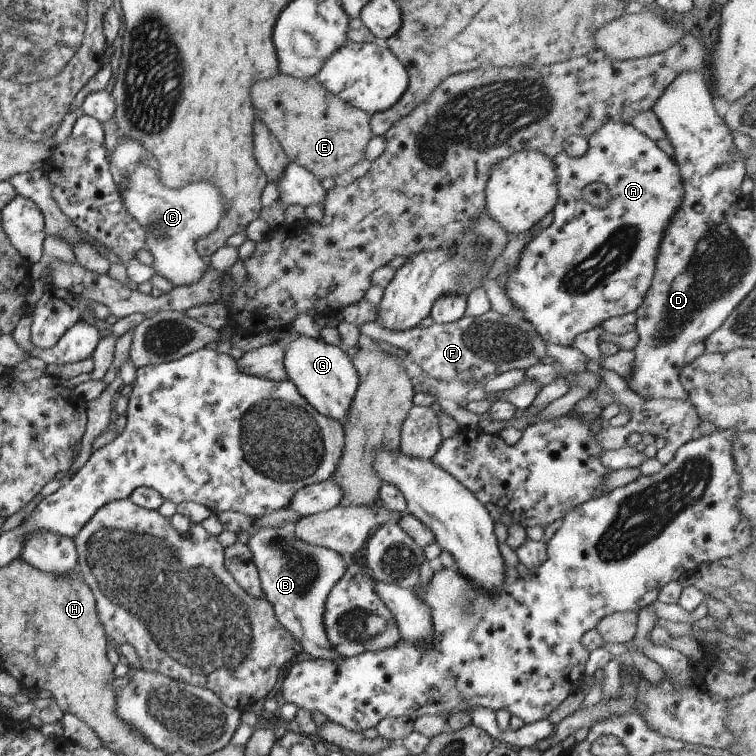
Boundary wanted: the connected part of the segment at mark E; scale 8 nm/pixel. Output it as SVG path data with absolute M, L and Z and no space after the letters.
M279 72L274 75L272 80L256 82L252 86L250 98L252 98L252 106L256 108L258 121L261 121L265 128L274 135L290 162L309 170L319 180L336 178L340 174L349 176L348 170L364 159L366 146L374 136L370 114L344 102L339 96L326 90L322 83L316 82L312 77L299 79Z

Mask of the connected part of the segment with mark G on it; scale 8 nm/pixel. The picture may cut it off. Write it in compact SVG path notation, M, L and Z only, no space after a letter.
M295 335L284 343L284 347L288 379L296 385L297 391L319 413L344 424L359 385L358 371L346 352L326 343L322 338L304 335Z

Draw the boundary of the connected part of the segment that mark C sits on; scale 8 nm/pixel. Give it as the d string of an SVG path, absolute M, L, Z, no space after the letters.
M117 131L118 145L114 153L109 158L110 164L120 169L120 174L123 177L120 186L121 199L123 207L136 219L142 228L146 231L145 248L147 248L154 257L153 265L156 274L170 280L175 286L188 286L198 282L203 274L206 274L210 265L206 265L202 256L197 251L197 240L205 237L215 226L218 226L223 215L224 202L222 195L213 184L208 182L200 182L200 184L190 184L183 189L167 189L161 184L157 177L157 170L160 168L158 160L153 156L148 155L147 150L139 143L134 141L131 136L122 135Z

